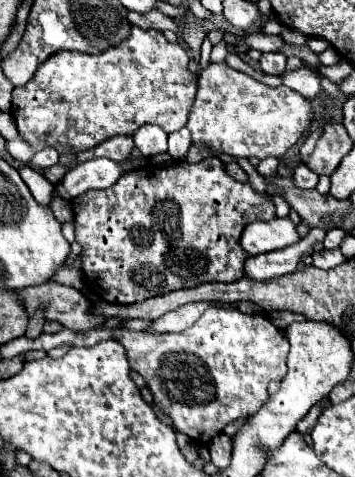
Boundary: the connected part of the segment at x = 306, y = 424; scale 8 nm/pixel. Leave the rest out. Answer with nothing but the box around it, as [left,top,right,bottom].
[298,404,322,432]

